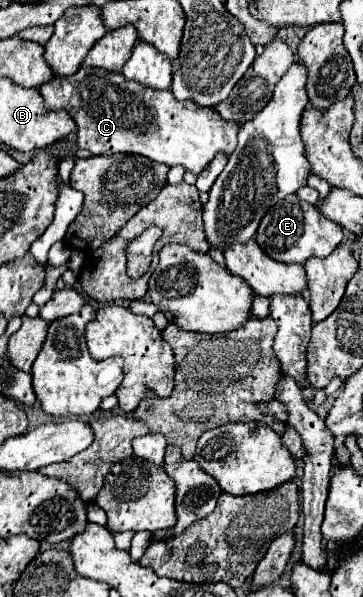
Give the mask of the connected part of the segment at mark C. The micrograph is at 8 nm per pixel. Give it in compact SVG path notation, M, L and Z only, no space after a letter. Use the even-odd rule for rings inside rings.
M80 67L70 77L56 77L50 83L38 87L44 97L46 107L52 111L64 109L78 125L78 147L88 149L92 155L104 153L136 153L144 155L156 163L166 165L182 165L186 171L198 175L218 151L232 153L236 149L236 133L240 129L234 121L224 121L216 109L200 107L194 101L178 101L170 89L154 91L144 85L136 85L136 81L126 81L122 73L108 73L104 69Z

